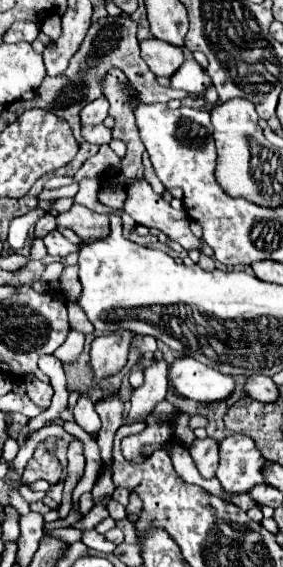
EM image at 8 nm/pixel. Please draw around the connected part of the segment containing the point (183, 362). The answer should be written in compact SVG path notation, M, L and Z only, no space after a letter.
M177 359L169 367L169 383L185 397L199 405L221 403L235 391L233 375L225 375L213 367L199 363L197 359Z

